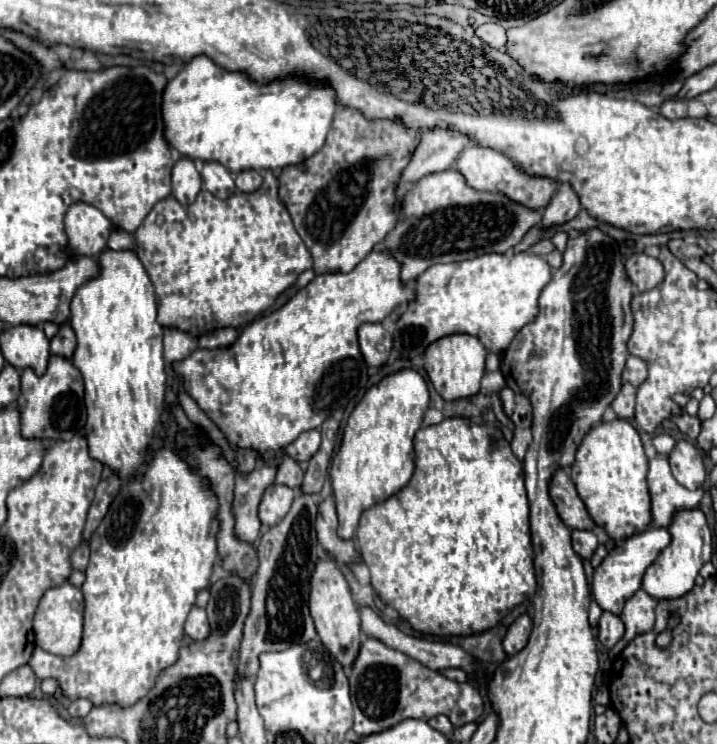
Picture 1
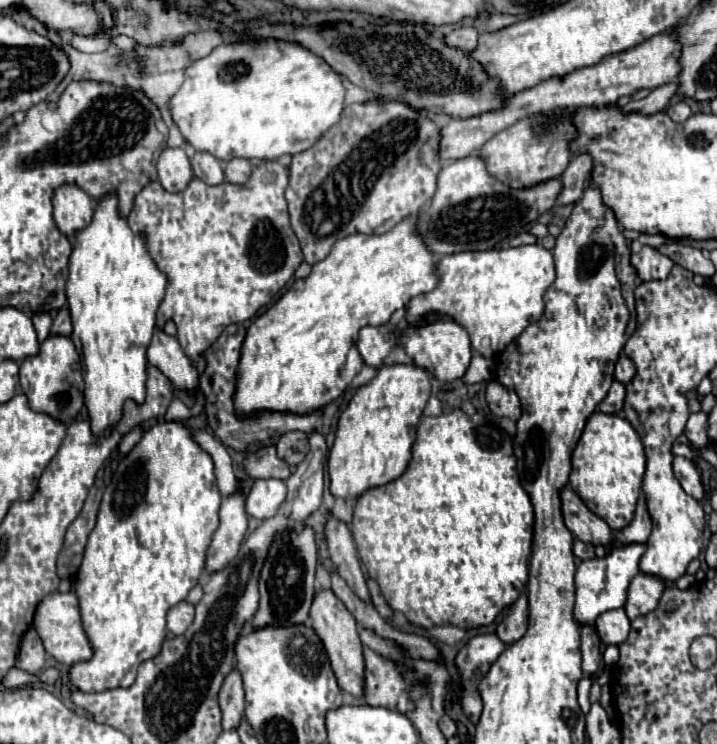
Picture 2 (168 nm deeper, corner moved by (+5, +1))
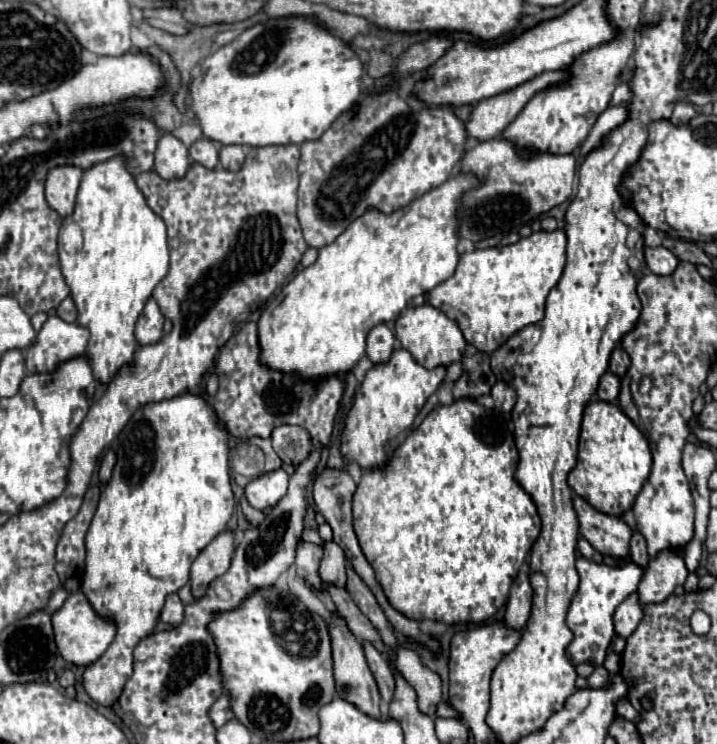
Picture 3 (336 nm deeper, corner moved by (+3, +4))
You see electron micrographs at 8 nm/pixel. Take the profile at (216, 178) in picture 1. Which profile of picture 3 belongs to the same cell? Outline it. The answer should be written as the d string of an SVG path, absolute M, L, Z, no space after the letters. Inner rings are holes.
M199 138L189 146L189 156L193 162L205 166L205 168L215 168L219 162L219 148L213 140L209 138Z

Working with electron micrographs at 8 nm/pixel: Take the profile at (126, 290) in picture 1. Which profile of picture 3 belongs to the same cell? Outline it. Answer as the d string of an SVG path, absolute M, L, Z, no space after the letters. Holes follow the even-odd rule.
M123 154L93 164L83 172L83 180L75 200L75 212L69 220L81 226L85 242L83 248L75 254L67 254L63 248L59 248L59 264L79 312L77 322L89 328L91 332L87 356L91 358L93 374L99 382L109 382L113 378L113 372L117 372L121 364L129 364L129 360L133 360L133 352L139 346L133 336L137 316L143 312L143 306L151 298L151 292L157 286L157 282L169 270L165 222L147 206L145 196L135 184L135 176L127 170L127 158Z

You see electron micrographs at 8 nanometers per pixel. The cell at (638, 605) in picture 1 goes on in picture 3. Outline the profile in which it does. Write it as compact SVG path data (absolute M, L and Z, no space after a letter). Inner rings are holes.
M661 550L655 558L649 560L645 574L639 584L639 600L641 604L663 602L675 586L683 586L687 580L687 566L683 562L681 550Z

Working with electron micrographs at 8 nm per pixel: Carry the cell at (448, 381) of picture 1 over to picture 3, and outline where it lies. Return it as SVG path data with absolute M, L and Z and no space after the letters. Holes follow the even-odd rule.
M409 304L395 322L395 336L401 342L401 346L407 352L411 352L411 356L425 368L449 366L451 362L457 362L463 358L465 338L459 326L453 320L449 320L441 310L433 308L431 304L423 304L423 306Z

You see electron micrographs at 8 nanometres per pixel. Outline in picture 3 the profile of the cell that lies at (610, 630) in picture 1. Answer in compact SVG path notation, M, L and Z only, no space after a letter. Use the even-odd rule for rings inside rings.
M633 592L631 596L627 596L621 606L615 612L615 632L617 636L629 638L633 634L633 630L639 626L643 618L643 606L639 602L639 594Z

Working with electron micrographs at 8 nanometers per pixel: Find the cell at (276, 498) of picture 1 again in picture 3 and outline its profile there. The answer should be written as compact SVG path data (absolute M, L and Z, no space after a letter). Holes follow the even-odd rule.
M283 468L265 472L245 486L245 498L253 508L267 510L285 496L287 484L289 484L289 476Z

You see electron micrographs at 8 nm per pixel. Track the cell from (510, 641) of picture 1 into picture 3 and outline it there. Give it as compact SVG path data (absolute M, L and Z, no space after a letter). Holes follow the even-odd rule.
M525 570L519 572L517 580L513 582L509 602L507 602L507 612L505 612L505 624L511 628L525 628L529 614L533 606L533 588L529 582L529 574Z

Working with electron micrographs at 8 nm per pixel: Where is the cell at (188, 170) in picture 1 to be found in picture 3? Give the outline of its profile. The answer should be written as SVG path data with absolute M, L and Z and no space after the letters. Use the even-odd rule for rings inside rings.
M163 134L155 150L155 172L165 180L173 180L185 176L187 168L189 168L187 146L173 134Z

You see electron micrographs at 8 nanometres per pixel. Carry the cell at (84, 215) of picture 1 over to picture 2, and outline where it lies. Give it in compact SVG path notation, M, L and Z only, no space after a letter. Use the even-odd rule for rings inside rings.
M61 185L53 195L53 217L61 233L73 243L77 233L83 231L95 213L93 199L77 185Z

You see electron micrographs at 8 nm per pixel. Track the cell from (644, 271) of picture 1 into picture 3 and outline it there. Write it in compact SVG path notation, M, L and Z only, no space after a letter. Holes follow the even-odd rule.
M659 246L659 248L645 248L645 262L653 274L667 276L667 274L675 272L679 258L671 250Z

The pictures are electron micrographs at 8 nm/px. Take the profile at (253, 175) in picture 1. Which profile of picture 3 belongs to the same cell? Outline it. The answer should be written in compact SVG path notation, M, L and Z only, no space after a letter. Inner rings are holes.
M223 146L219 152L219 162L225 170L237 172L237 168L245 162L245 150L241 146Z

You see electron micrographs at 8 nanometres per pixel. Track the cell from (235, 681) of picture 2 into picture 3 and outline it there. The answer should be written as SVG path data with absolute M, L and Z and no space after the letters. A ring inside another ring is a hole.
M221 696L209 710L209 718L213 722L215 728L221 728L225 722L229 722L233 718L233 712L229 712L229 700L225 700L225 696Z

